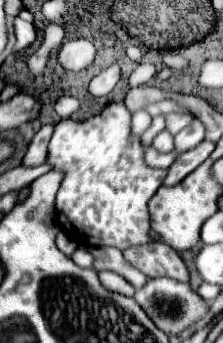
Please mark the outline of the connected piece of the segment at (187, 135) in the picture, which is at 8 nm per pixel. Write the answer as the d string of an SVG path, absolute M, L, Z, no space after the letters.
M195 118L189 128L181 130L175 136L175 150L181 154L181 152L187 152L189 148L195 148L199 142L205 140L205 132L207 132L205 124L199 118Z

